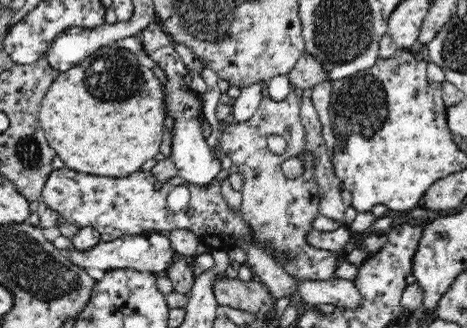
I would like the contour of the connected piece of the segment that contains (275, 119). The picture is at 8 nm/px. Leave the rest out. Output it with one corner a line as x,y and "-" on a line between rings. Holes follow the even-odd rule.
290,93
284,101
273,101
264,97
260,103
257,113
246,123
237,123
228,125
218,143
218,150
223,154
227,154
232,158
232,162
238,171
244,176
244,183
240,192
242,192
241,211
244,220
248,226
252,228
254,237
258,241
267,243
269,247
273,247
276,251
287,253
293,257
293,262
288,262
285,265
285,270
300,281
306,280
326,280
334,277
334,272
337,269
338,259
334,252
326,251
323,249
316,249
308,242
306,242
306,233
313,229
313,221
320,216
319,207
319,189
318,182
316,181
316,158
314,155
305,153
306,151
306,128
302,124
300,118
301,99
296,97
295,93
-
270,135
282,136
286,140
286,150
281,155
272,153
267,145
267,137
-
304,154
306,156
304,173
296,179
287,178
282,171
282,162
290,157
297,157

